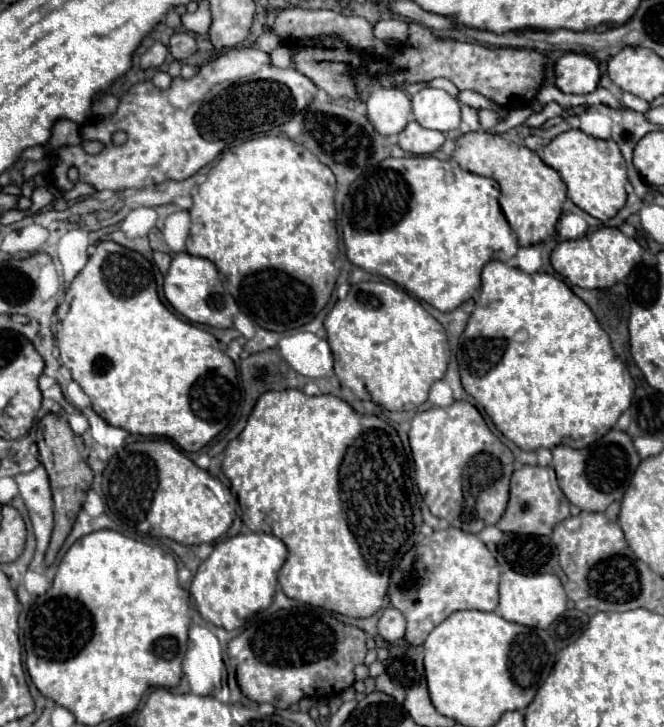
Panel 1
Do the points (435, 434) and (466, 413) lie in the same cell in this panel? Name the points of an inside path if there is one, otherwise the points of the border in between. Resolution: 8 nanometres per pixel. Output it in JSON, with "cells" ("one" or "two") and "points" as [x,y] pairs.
{"cells":"one","points":[[464,417]]}

